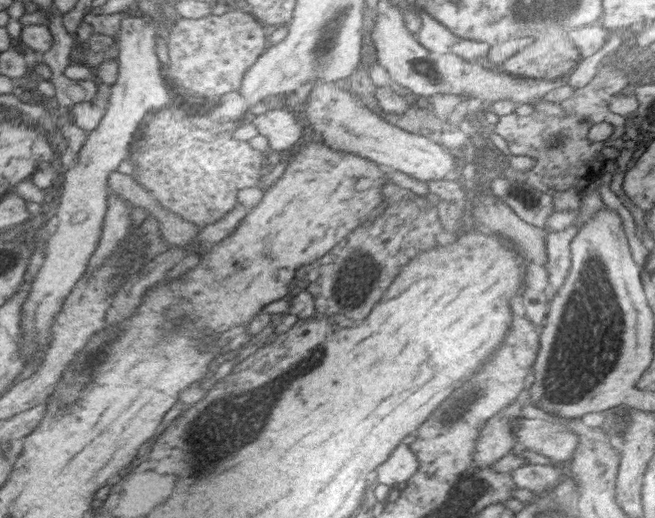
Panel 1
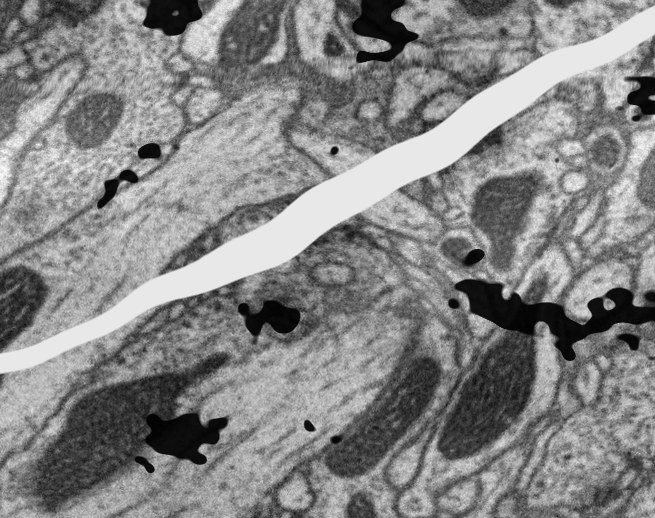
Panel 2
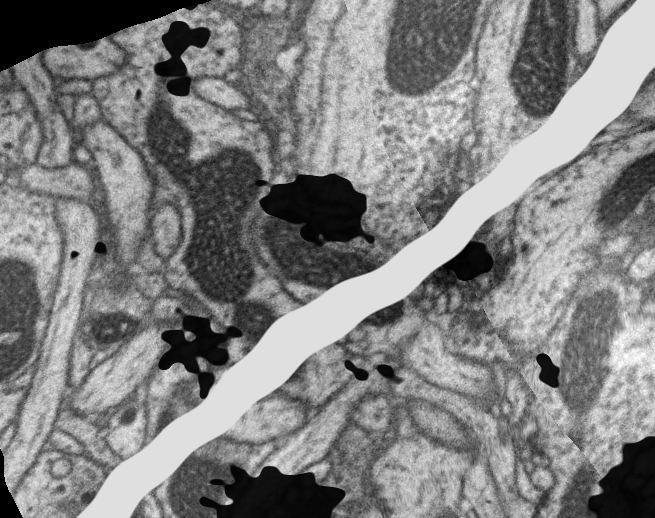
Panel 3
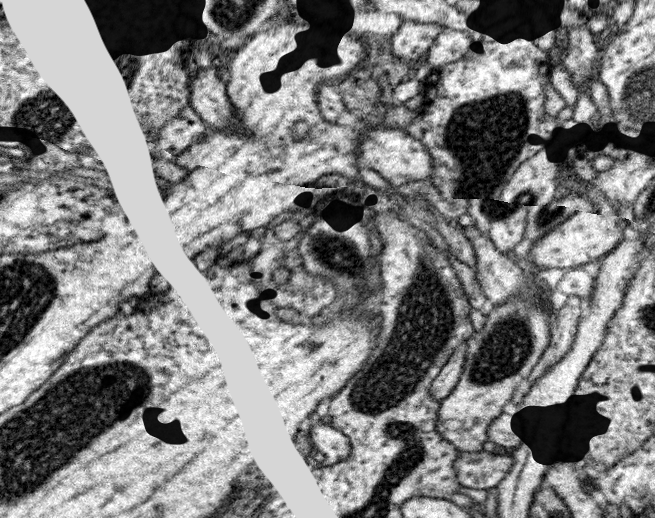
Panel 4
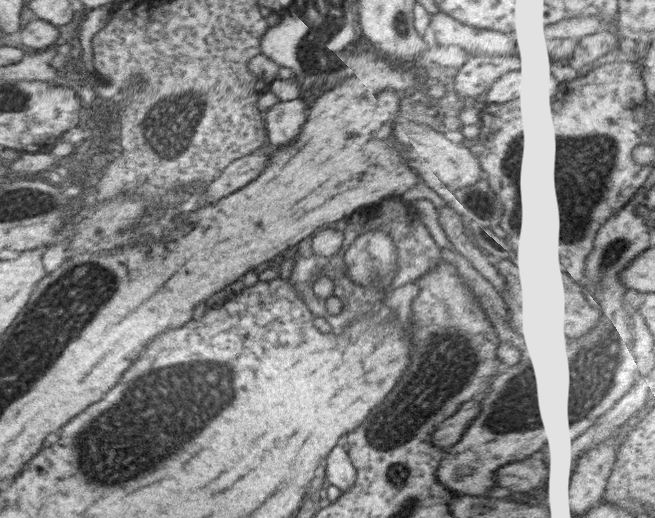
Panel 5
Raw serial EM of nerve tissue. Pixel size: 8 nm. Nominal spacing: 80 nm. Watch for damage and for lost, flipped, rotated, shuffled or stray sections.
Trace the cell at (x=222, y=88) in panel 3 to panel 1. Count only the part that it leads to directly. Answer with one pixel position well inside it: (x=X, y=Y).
(x=401, y=464)

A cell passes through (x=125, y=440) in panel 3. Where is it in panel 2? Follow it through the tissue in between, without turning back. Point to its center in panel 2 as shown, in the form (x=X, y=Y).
(x=514, y=377)

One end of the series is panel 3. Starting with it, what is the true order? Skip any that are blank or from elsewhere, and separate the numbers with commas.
3, 4, 5, 2, 1

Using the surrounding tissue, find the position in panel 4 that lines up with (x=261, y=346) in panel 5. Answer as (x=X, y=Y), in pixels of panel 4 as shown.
(x=184, y=349)

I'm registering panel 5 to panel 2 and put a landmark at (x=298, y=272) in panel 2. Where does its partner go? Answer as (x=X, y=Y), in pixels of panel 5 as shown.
(x=339, y=253)

